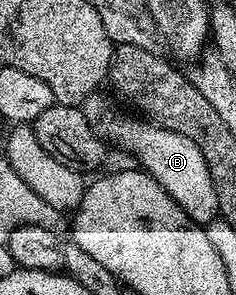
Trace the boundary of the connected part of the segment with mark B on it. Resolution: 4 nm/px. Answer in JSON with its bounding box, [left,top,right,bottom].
[83,96,219,224]

